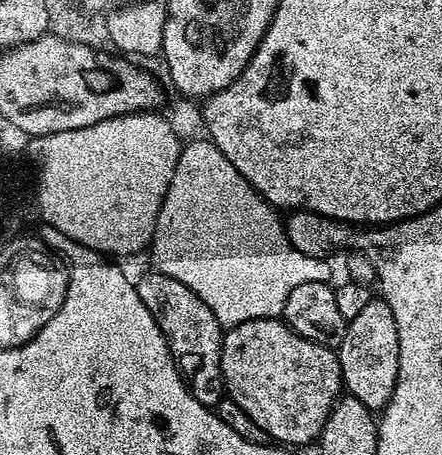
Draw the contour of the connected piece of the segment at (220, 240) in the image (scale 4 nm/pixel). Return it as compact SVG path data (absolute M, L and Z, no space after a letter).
M187 141L176 160L148 254L154 257L153 265L161 274L180 280L180 284L188 284L188 288L212 308L212 316L216 316L224 328L239 326L248 320L277 318L292 288L299 284L330 282L332 278L331 263L327 259L304 256L304 252L292 248L283 219L278 217L279 211L250 187L248 180L236 172L232 160L228 160L214 142Z

